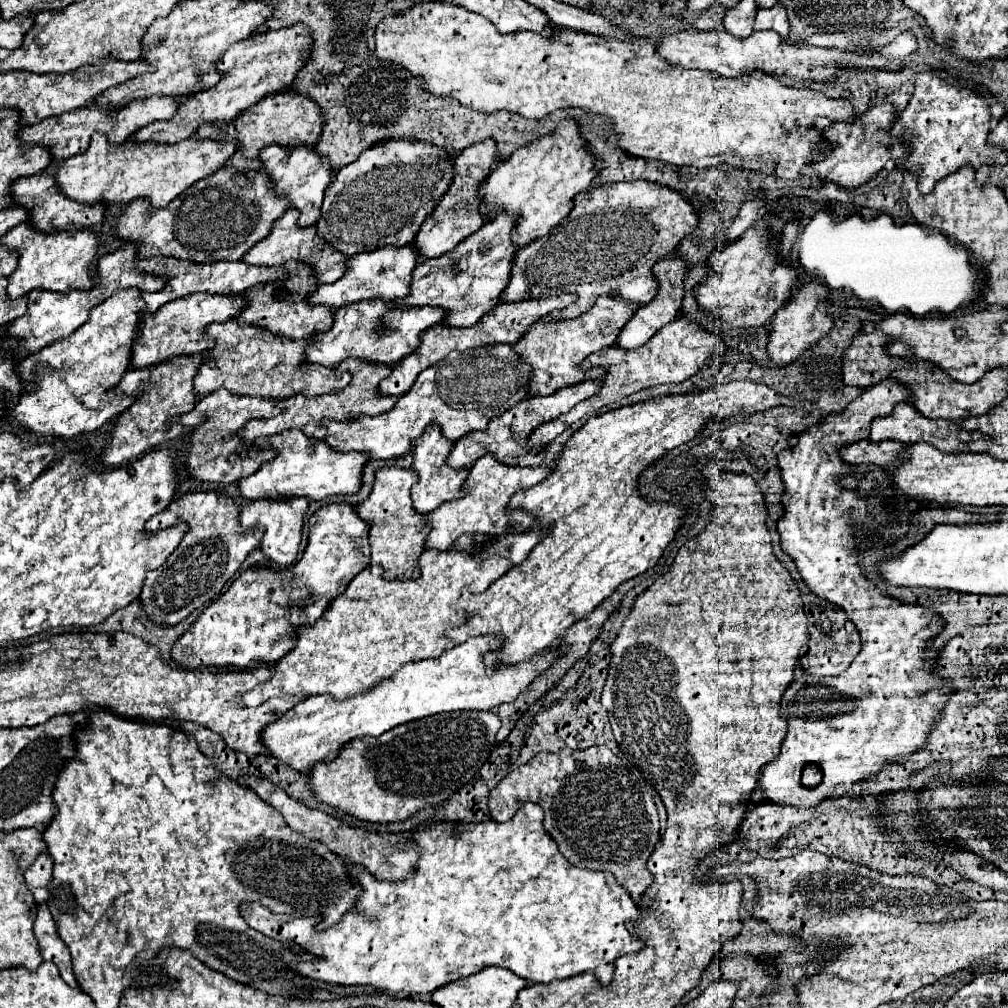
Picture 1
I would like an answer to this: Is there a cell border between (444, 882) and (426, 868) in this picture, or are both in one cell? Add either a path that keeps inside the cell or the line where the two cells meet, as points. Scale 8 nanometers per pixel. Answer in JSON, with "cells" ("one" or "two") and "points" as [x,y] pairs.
{"cells":"one","points":[[442,884]]}

